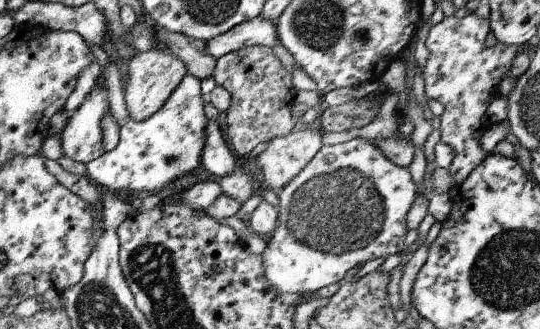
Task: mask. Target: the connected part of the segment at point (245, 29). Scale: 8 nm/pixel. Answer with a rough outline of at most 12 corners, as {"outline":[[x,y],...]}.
{"outline":[[259,17],[242,22],[206,41],[217,60],[253,45],[280,44],[277,20]]}

